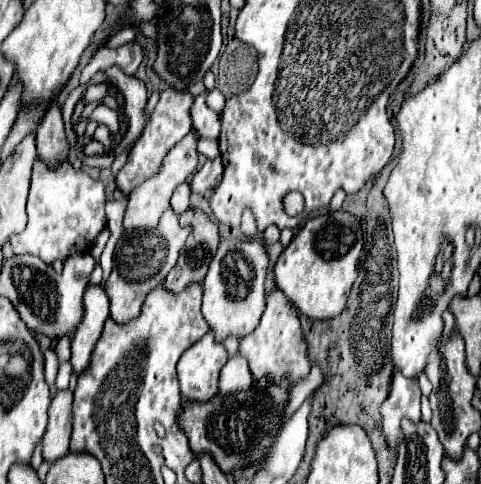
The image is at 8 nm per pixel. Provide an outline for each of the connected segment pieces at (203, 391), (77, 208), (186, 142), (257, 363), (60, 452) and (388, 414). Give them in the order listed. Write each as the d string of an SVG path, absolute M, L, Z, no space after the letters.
M213 331L191 345L179 359L179 383L183 399L209 401L217 393L219 373L227 363L229 355L223 343L217 343Z
M41 159L35 161L31 173L31 189L27 199L29 221L27 227L11 235L11 245L17 255L29 253L41 257L45 263L65 259L77 251L91 247L93 239L105 227L105 191L99 179L89 177L83 171L75 171L71 163L49 169Z
M189 133L185 139L181 139L171 151L169 155L163 159L161 169L151 175L143 185L139 185L137 189L133 189L129 193L129 203L127 203L127 211L125 211L125 219L123 219L123 229L131 231L131 229L145 229L145 227L153 227L161 213L169 207L169 199L175 191L175 187L183 181L187 181L187 177L197 169L197 135Z
M279 289L269 293L261 323L257 325L257 329L253 333L249 333L247 337L241 339L239 353L243 353L249 359L249 369L253 373L255 381L259 381L261 377L267 377L271 383L277 383L277 381L283 381L285 377L289 377L291 385L295 385L299 377L305 377L309 373L311 363L307 359L307 343L305 343L305 337L301 331L299 317L297 317L295 309L289 307L287 297Z
M65 389L59 391L57 397L53 397L49 407L49 425L41 439L43 447L43 459L47 463L53 463L69 453L69 441L71 441L71 403L73 403L73 391Z
M401 373L393 375L391 393L387 401L381 405L383 433L391 449L395 449L403 441L401 419L409 419L413 423L421 421L419 397L421 397L421 391L417 381L409 381L407 377L401 377Z

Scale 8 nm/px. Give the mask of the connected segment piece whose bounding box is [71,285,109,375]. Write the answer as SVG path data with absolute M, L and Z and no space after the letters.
M89 285L83 299L85 299L85 315L71 339L71 365L75 375L81 375L89 367L91 353L101 337L105 319L109 317L109 299L103 287Z

